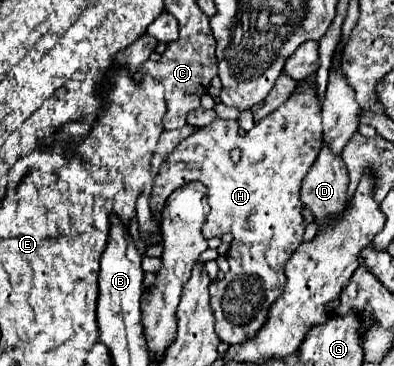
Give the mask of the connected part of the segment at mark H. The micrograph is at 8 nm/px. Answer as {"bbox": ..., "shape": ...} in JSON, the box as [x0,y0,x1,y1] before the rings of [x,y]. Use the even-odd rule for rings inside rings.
{"bbox":[150,87,322,345],"shape":[[[304,87],[302,93],[292,93],[282,107],[244,135],[238,135],[236,121],[224,119],[196,129],[168,155],[154,179],[150,205],[158,217],[174,189],[190,181],[200,181],[208,187],[210,203],[210,215],[202,227],[204,238],[209,240],[222,233],[232,233],[234,237],[226,255],[230,271],[224,279],[210,283],[216,335],[228,345],[244,343],[256,335],[266,323],[268,309],[284,293],[284,263],[302,243],[306,227],[302,219],[300,185],[304,173],[308,173],[318,159],[322,145],[322,117],[316,89]],[[234,147],[242,151],[238,163],[230,161]]]}

